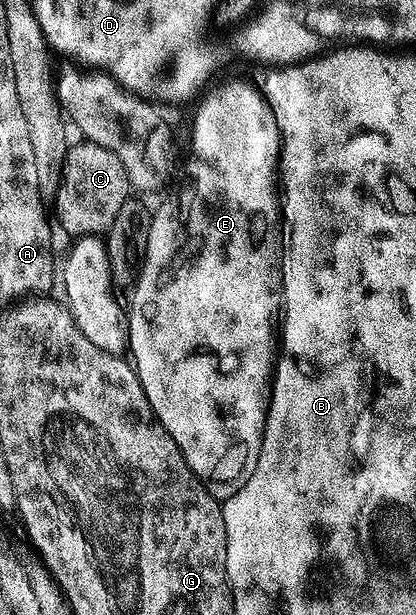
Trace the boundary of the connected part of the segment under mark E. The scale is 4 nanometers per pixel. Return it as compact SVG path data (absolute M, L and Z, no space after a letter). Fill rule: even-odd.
M229 81L218 89L212 89L200 98L201 106L193 117L193 158L185 165L185 178L182 179L181 186L157 210L152 210L149 218L145 262L141 264L141 273L132 286L133 298L129 305L127 301L127 349L130 354L133 352L131 364L137 371L137 378L147 395L147 403L157 424L169 432L171 439L175 439L185 466L204 483L205 490L224 503L243 487L243 483L247 483L247 479L251 479L255 471L263 443L269 394L273 392L273 371L279 356L279 314L283 309L280 294L283 229L282 226L281 229L277 226L277 219L279 223L279 158L283 136L274 110L260 88L257 90L245 81Z

